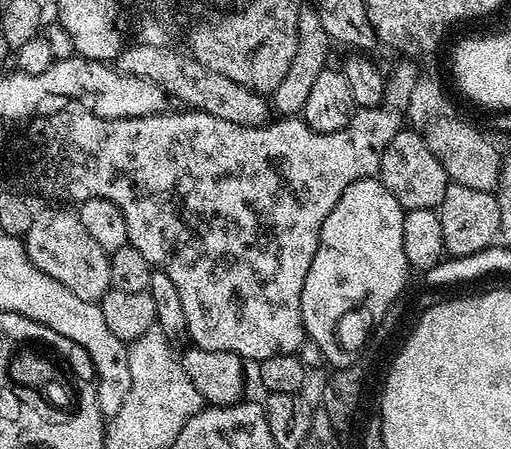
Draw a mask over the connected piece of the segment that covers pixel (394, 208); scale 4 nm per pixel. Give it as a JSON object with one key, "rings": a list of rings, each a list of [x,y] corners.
{"rings":[[[367,179],[357,181],[348,187],[348,191],[344,191],[344,195],[340,195],[340,203],[336,203],[336,207],[332,207],[332,215],[328,215],[328,219],[324,219],[324,227],[320,231],[320,239],[316,247],[316,255],[312,259],[312,267],[308,267],[308,279],[304,279],[304,291],[302,292],[302,318],[304,319],[304,327],[309,340],[316,343],[316,347],[322,349],[323,358],[331,361],[331,366],[341,366],[347,358],[353,358],[356,351],[363,348],[364,343],[370,337],[370,332],[374,329],[379,317],[386,313],[386,309],[390,309],[394,305],[394,296],[401,295],[401,289],[405,287],[406,281],[402,276],[411,276],[412,270],[408,259],[402,256],[402,247],[404,243],[404,219],[406,214],[402,208],[402,204],[388,192],[382,185],[381,180]]]}

